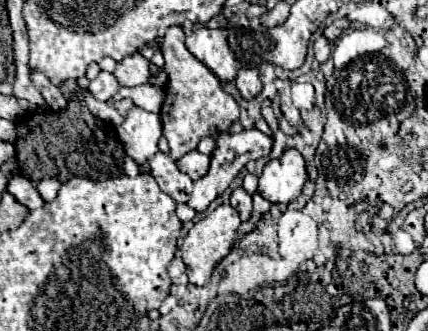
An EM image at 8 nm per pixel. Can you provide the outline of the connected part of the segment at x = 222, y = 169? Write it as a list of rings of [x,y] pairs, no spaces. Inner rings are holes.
[[[249,129],[249,131],[241,131],[237,135],[231,133],[219,133],[217,135],[217,149],[211,155],[211,167],[209,173],[205,177],[201,177],[199,181],[193,183],[193,193],[191,199],[187,201],[187,205],[195,211],[205,211],[219,195],[223,195],[223,191],[233,183],[233,179],[237,177],[237,173],[249,163],[255,161],[259,157],[267,157],[271,153],[273,147],[273,137],[267,137],[265,133],[261,133],[259,129]]]

